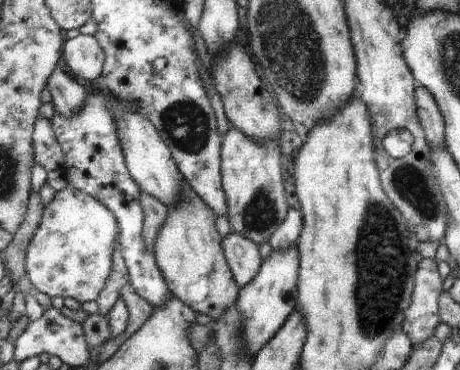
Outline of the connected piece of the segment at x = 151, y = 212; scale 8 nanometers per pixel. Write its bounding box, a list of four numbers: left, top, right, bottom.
[142,192,170,254]

